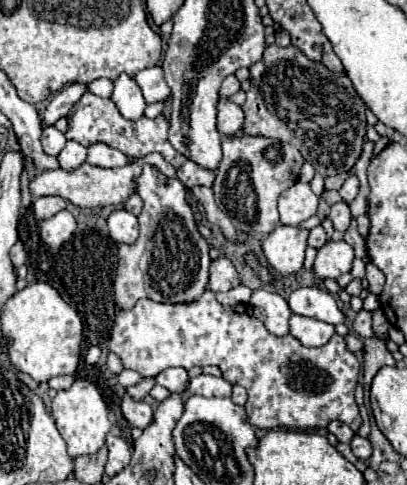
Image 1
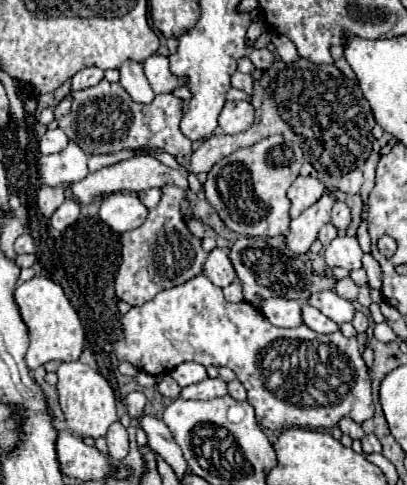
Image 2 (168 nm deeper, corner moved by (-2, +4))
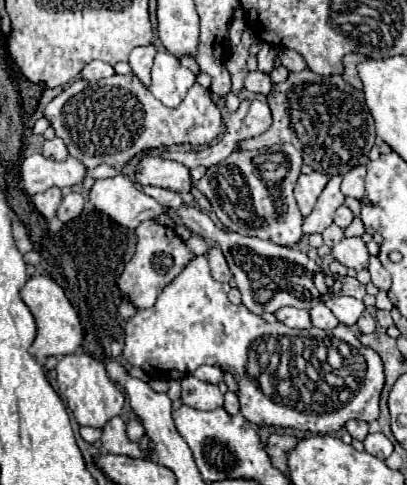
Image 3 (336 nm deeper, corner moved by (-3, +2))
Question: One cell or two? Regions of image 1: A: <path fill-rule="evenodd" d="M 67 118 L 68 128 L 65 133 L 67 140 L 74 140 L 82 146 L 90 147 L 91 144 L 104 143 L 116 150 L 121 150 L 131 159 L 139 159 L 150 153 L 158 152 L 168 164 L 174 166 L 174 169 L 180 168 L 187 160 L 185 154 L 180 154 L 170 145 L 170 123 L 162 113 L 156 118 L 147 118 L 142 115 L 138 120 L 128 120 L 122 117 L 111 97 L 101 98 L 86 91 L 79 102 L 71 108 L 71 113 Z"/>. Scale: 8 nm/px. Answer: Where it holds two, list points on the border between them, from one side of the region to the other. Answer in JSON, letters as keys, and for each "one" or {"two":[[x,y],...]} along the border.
{"A":"one"}

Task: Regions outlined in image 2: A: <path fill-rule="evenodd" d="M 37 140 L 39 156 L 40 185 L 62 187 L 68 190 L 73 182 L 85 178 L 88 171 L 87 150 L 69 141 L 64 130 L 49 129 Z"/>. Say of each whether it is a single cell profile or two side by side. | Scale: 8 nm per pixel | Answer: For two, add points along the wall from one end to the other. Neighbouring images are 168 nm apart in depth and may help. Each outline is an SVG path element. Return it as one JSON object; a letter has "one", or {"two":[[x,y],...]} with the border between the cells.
{"A":{"two":[[69,141],[62,149],[54,153],[41,155]]}}

